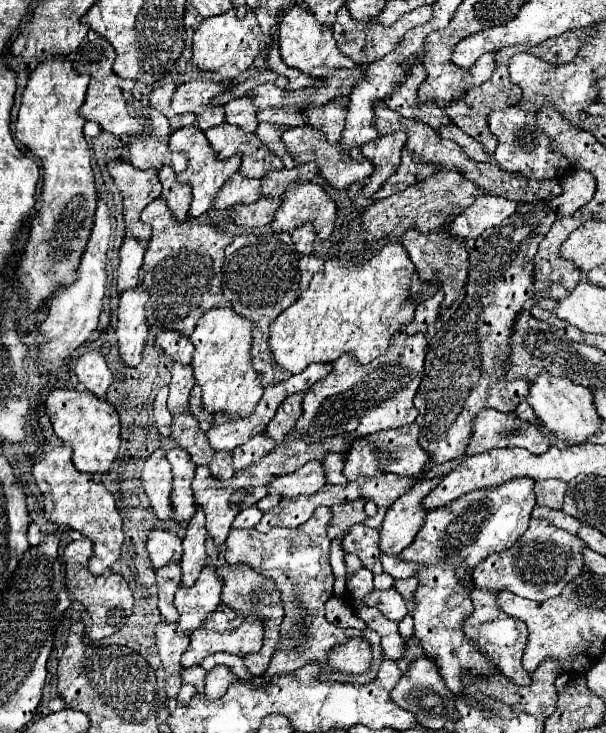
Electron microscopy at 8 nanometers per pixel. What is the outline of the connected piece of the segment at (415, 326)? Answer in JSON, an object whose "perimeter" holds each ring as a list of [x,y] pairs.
{"perimeter":[[[438,290],[432,298],[420,302],[414,310],[414,320],[402,328],[404,334],[416,334],[416,332],[426,332],[430,324],[436,322],[436,316],[438,316],[438,308],[440,308],[440,302],[444,298],[444,292]]]}

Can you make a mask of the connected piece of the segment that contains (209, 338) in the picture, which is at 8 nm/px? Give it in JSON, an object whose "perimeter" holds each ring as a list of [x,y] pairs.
{"perimeter":[[[212,308],[196,324],[190,340],[194,344],[192,372],[202,388],[202,406],[208,412],[222,412],[228,418],[244,418],[254,412],[262,388],[252,370],[250,344],[254,322],[238,316],[232,308]]]}

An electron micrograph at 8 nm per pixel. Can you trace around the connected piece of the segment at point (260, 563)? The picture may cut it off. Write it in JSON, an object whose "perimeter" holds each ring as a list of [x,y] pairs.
{"perimeter":[[[316,508],[312,518],[296,528],[272,528],[268,534],[260,534],[256,530],[232,530],[226,540],[226,562],[228,564],[248,564],[256,572],[260,572],[266,578],[272,578],[278,584],[278,590],[282,592],[282,604],[284,604],[284,622],[280,626],[280,644],[276,648],[276,654],[266,670],[264,676],[252,678],[256,686],[262,684],[262,680],[288,674],[298,670],[300,666],[308,662],[318,662],[322,666],[320,680],[334,680],[334,682],[350,682],[348,674],[332,672],[328,668],[328,652],[336,648],[336,644],[348,642],[352,636],[360,636],[372,644],[374,656],[372,662],[380,666],[382,660],[382,646],[380,636],[366,628],[362,632],[356,630],[342,630],[334,624],[330,624],[324,616],[324,604],[332,596],[334,586],[334,572],[330,566],[330,538],[326,534],[330,524],[330,508]]]}

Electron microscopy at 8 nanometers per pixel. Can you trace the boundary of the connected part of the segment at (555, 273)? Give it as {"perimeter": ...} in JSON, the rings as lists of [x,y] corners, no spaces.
{"perimeter":[[[576,212],[574,216],[568,218],[560,218],[554,222],[554,226],[550,228],[550,232],[546,234],[546,238],[540,242],[538,254],[536,254],[536,304],[542,310],[554,310],[556,308],[556,300],[548,300],[548,296],[540,296],[538,292],[544,292],[544,288],[548,288],[548,284],[564,284],[564,288],[568,288],[568,292],[572,292],[572,288],[580,282],[580,270],[576,268],[576,264],[568,262],[568,260],[560,260],[560,246],[562,242],[570,236],[572,230],[576,230],[582,222],[586,222],[588,218],[582,218],[580,212]]]}

